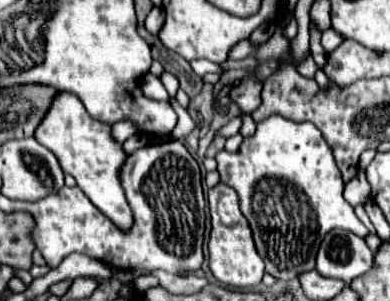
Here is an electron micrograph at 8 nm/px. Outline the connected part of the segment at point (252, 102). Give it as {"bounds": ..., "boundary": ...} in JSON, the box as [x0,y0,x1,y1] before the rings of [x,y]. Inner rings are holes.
{"bounds":[229,74,261,114],"boundary":[[[251,74],[247,78],[247,84],[243,84],[243,86],[235,84],[229,90],[229,100],[235,102],[241,112],[247,112],[247,114],[255,112],[261,102],[261,82]]]}

